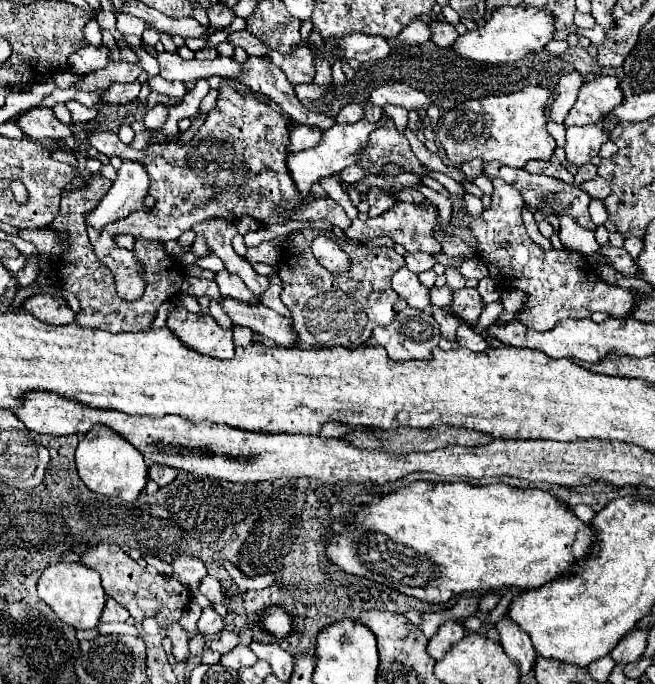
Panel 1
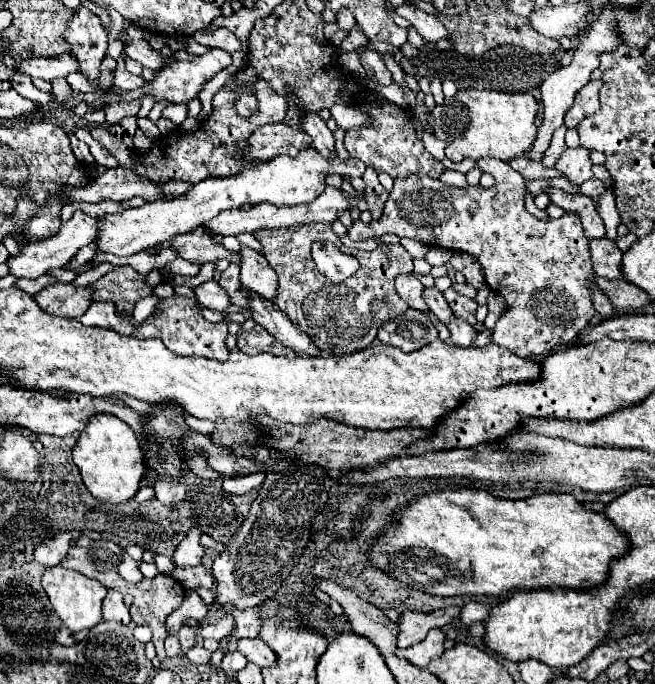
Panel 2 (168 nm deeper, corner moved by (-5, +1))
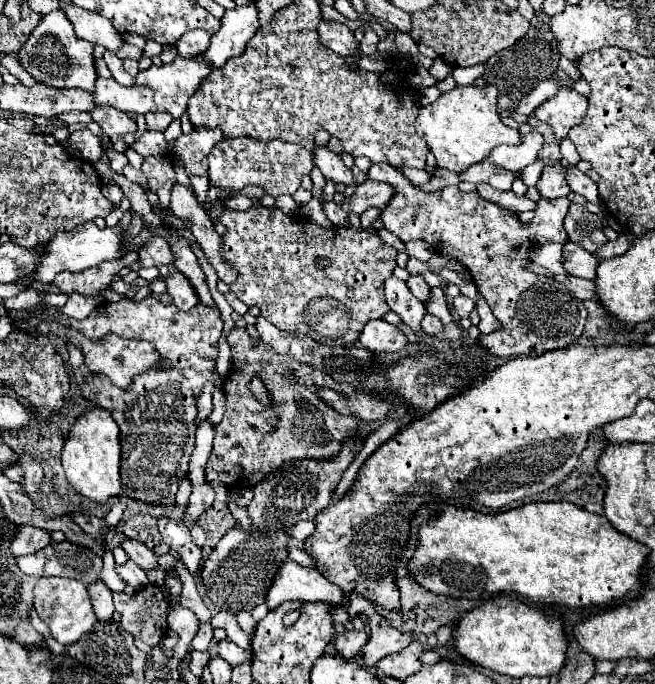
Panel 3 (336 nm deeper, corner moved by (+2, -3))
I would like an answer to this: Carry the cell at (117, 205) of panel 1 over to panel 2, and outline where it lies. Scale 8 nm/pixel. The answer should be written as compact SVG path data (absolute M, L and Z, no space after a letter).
M75 211L75 215L59 229L57 235L53 235L51 239L45 241L31 241L27 247L21 247L19 255L11 255L7 265L11 269L11 275L15 277L25 277L25 279L37 279L41 275L47 273L47 269L51 267L65 267L81 247L89 245L91 241L95 241L99 235L99 217L91 217L83 211Z

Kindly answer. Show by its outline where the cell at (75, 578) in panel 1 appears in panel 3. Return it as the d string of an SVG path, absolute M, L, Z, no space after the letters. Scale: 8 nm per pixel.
M40 577L34 587L34 609L36 609L38 617L50 627L52 637L58 643L62 643L64 647L76 643L96 623L96 615L92 611L86 585L80 581L74 581L74 579Z

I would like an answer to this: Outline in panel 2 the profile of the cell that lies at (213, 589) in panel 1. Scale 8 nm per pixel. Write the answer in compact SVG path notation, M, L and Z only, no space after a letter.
M197 565L197 567L175 567L171 575L185 589L195 589L195 587L211 589L213 587L213 575L209 573L209 569L205 569L205 565Z

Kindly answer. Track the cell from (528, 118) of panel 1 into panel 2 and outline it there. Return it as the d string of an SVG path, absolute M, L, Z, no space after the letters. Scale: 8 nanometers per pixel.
M457 91L455 97L445 99L443 105L435 107L431 113L435 117L435 137L447 143L445 155L459 163L465 157L481 159L493 157L501 161L511 161L523 157L537 137L535 117L539 111L539 101L529 93L497 93L497 91Z

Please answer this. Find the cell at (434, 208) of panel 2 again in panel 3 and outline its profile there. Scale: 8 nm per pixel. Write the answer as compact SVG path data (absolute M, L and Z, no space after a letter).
M372 163L368 177L390 183L396 189L396 197L380 213L384 229L400 237L404 243L410 239L426 241L436 253L446 253L460 261L472 275L478 293L486 299L492 313L504 325L500 331L480 335L480 341L496 357L518 357L562 349L582 335L586 309L572 291L554 281L526 269L530 263L530 251L534 245L550 241L566 243L564 217L570 201L562 199L540 199L536 217L530 223L522 223L516 213L498 207L492 201L482 199L478 193L462 193L458 187L444 187L436 193L424 193L414 187L398 169L386 163Z

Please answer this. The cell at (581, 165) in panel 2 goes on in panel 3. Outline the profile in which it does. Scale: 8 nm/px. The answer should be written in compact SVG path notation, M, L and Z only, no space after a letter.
M558 163L558 165L544 167L542 177L536 183L536 189L538 189L540 197L544 197L544 199L566 197L570 193L570 189L566 185L566 165Z

